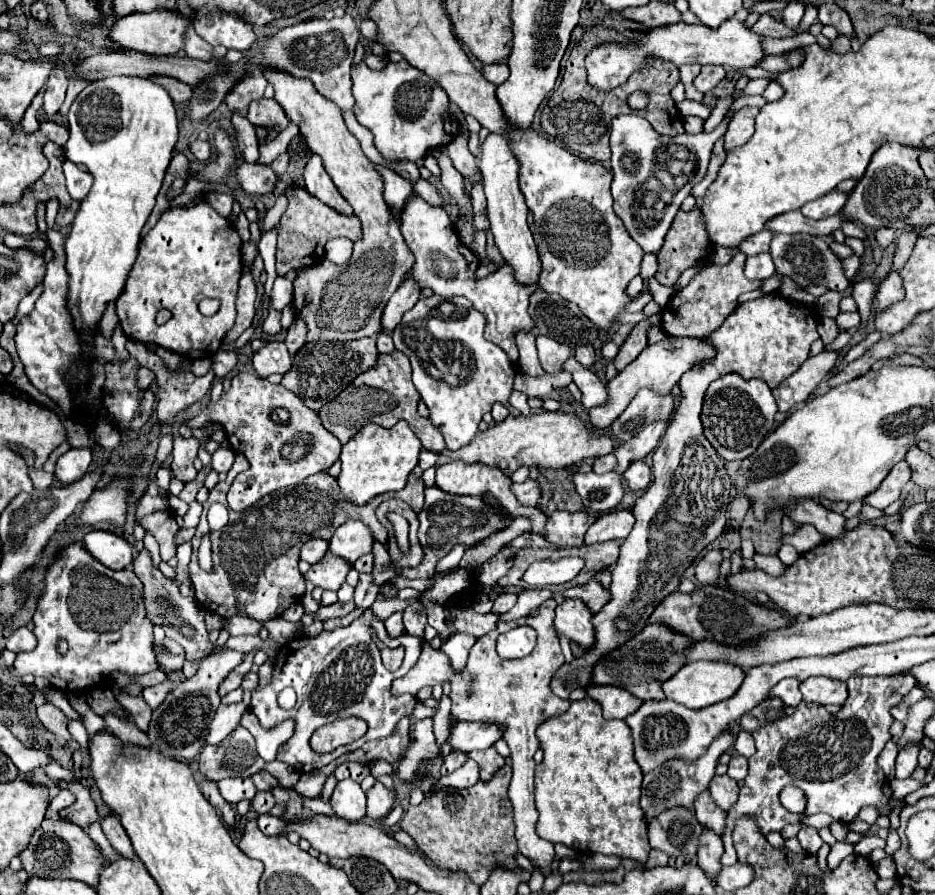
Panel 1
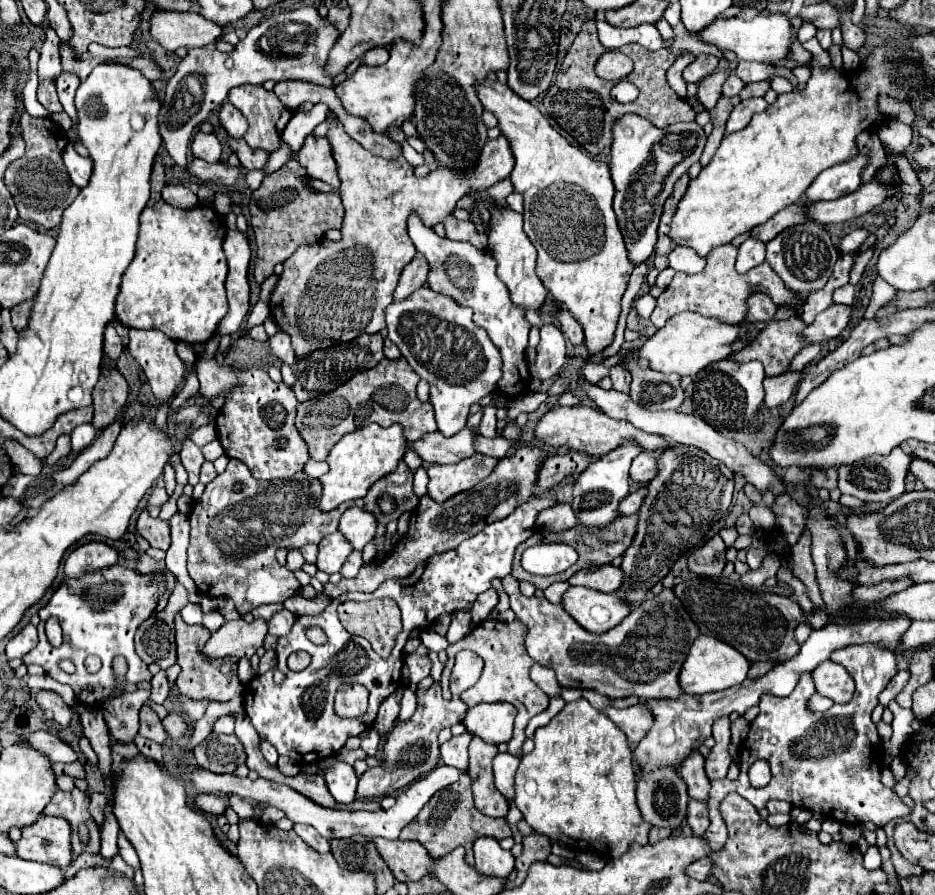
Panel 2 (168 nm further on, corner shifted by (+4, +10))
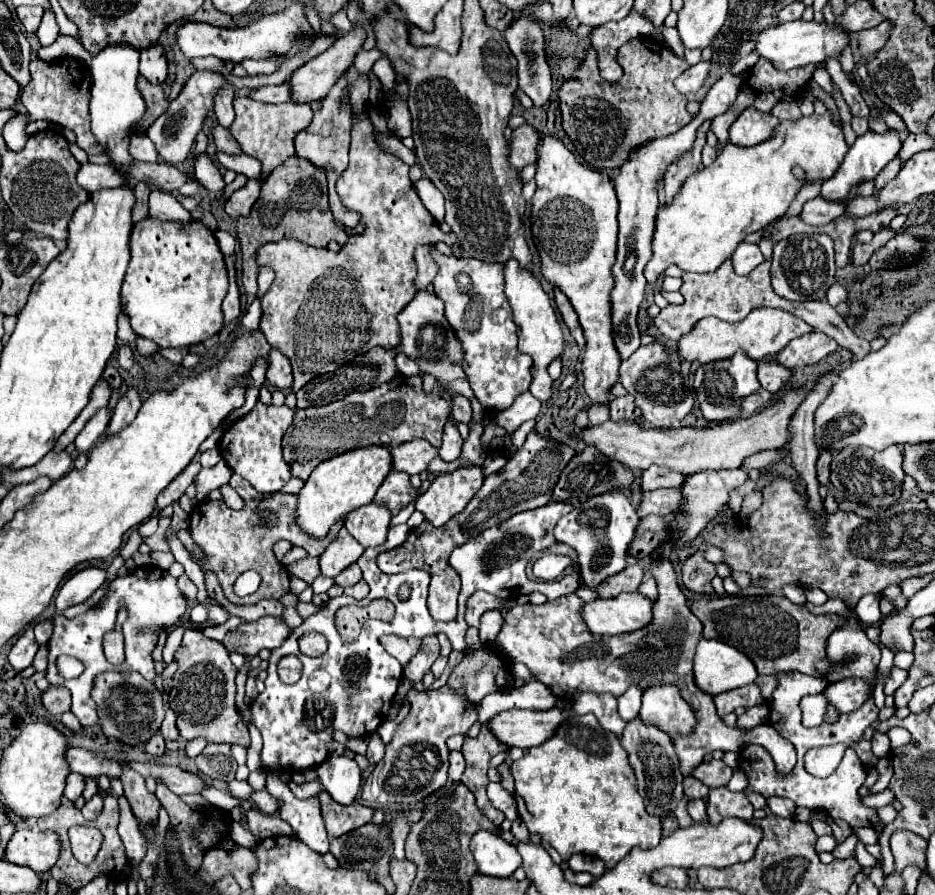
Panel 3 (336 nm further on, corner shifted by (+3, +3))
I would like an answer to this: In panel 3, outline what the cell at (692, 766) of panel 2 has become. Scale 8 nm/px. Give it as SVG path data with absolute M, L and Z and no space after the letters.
M653 561L649 565L649 571L657 579L659 597L653 603L653 621L649 621L645 629L637 629L637 633L625 633L621 637L593 635L589 629L585 629L585 623L579 617L579 607L583 605L583 601L575 593L571 593L543 605L525 603L511 607L495 643L503 649L503 653L507 653L513 663L521 661L523 665L527 665L531 673L543 685L547 685L557 699L565 701L575 699L581 693L611 693L613 697L619 697L631 685L639 689L661 683L677 685L681 697L695 709L699 721L693 735L675 739L675 751L683 777L691 777L693 769L703 761L707 753L713 753L721 747L733 747L733 751L737 751L745 743L763 745L773 755L777 773L789 775L795 765L795 747L789 745L789 741L781 739L781 735L767 723L759 723L747 733L727 727L717 717L713 697L697 689L693 681L693 655L697 641L703 637L703 625L691 613L689 603L677 585L671 561Z

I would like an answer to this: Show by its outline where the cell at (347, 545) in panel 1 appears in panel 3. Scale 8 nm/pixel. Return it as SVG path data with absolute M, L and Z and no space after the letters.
M369 503L347 515L345 529L357 543L361 543L367 549L367 547L385 543L389 519L391 519L391 515L385 507Z

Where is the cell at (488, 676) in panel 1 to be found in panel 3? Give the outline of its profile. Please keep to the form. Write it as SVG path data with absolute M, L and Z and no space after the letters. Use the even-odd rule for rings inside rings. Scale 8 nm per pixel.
M495 643L483 645L481 649L467 653L463 661L452 670L447 685L465 691L465 701L469 705L481 707L481 701L489 693L509 693L513 689L511 663L501 653ZM487 649L487 657L485 657Z

